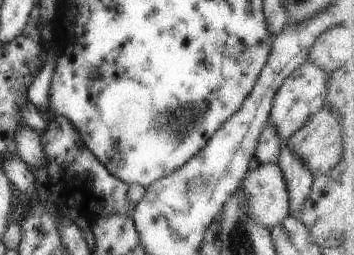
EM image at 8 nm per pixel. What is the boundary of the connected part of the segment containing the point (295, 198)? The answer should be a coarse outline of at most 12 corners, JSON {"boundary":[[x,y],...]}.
{"boundary":[[285,144],[278,165],[289,215],[299,220],[313,174]]}

